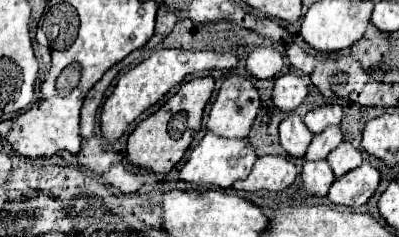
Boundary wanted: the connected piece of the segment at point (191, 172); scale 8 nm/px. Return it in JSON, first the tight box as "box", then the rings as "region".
{"box":[180,131,256,189],"region":[[[206,131],[204,139],[192,149],[190,159],[180,169],[180,179],[196,183],[206,189],[210,189],[210,187],[226,189],[226,187],[232,187],[234,181],[244,179],[250,173],[254,161],[256,161],[256,153],[248,139],[226,139],[226,137],[214,135],[212,131]]]}

